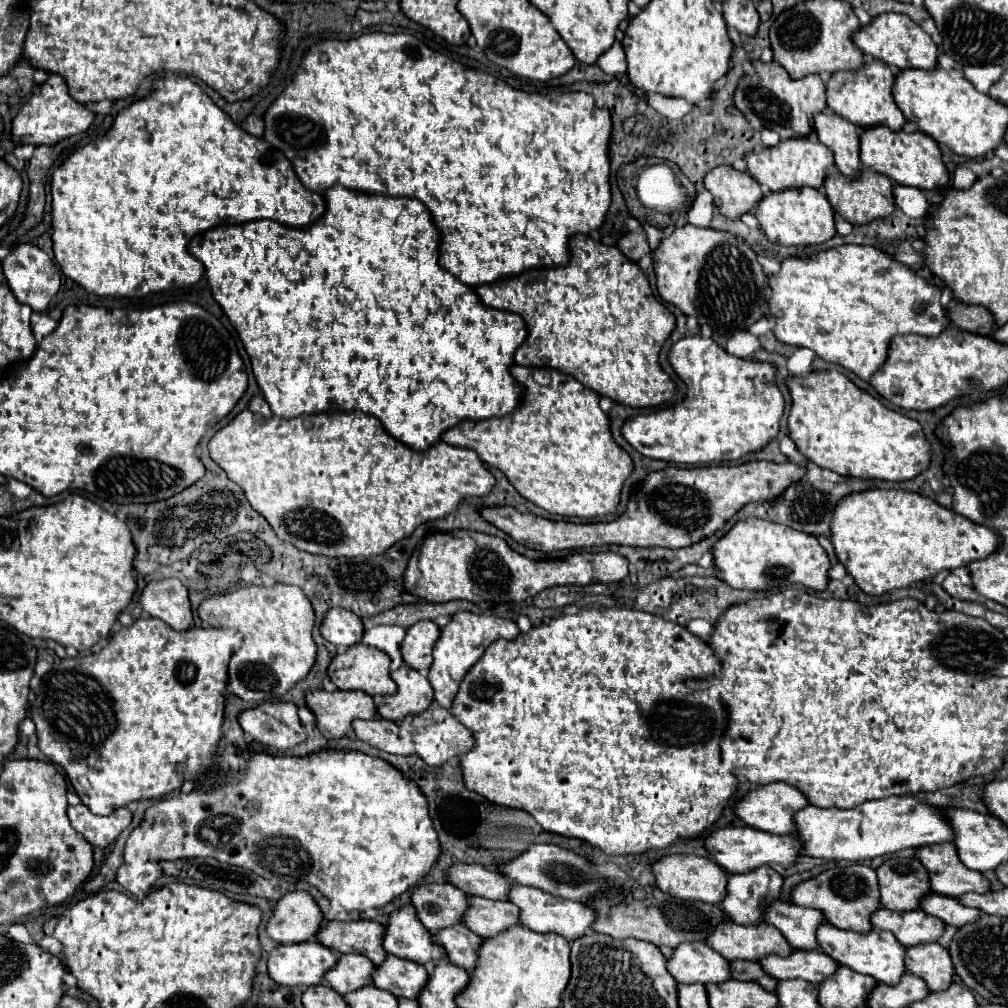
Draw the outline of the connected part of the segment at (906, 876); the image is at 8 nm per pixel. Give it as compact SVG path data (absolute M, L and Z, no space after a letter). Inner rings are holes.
M892 856L876 868L880 904L888 910L916 910L918 900L930 892L926 868L914 856Z

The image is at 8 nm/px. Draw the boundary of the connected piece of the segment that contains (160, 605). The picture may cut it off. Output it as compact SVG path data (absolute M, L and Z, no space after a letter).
M178 578L150 580L140 594L140 606L174 630L186 630L194 624L188 590Z

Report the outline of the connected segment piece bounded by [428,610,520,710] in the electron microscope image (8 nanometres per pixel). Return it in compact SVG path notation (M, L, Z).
M466 610L456 612L450 618L450 622L440 630L440 636L432 650L434 662L428 670L428 680L434 690L434 700L442 708L448 710L450 700L454 700L454 692L458 690L458 684L462 682L462 676L468 672L468 668L472 668L476 664L476 660L480 660L482 652L498 638L512 640L518 634L520 634L520 630L518 630L516 622L512 622L512 620L498 618L498 616L486 616L486 614L474 614L474 612L466 612Z

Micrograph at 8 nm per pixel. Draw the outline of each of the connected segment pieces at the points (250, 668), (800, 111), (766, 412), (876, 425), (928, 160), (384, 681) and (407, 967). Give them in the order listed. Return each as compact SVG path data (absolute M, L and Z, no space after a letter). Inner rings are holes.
M246 586L234 592L220 592L200 602L198 616L206 626L234 628L244 636L242 646L246 648L234 652L228 664L228 690L248 704L282 698L314 666L314 612L298 586Z
M752 60L752 72L744 74L734 90L734 106L742 114L754 112L760 118L762 128L774 130L782 140L800 138L812 132L812 114L826 110L826 86L818 74L792 80L778 62L766 64L762 60Z
M686 336L686 338L680 338L676 344L672 344L668 352L668 362L676 372L676 376L686 384L684 400L680 404L674 404L670 408L664 408L652 414L634 416L626 420L620 430L626 442L642 456L676 462L676 464L728 462L764 448L778 434L780 418L784 414L784 398L778 386L774 384L772 364L736 358L728 354L712 338L702 338L702 336Z
M812 370L808 376L790 376L786 386L792 396L792 408L788 414L788 436L796 444L798 452L820 468L828 468L836 474L850 474L854 478L878 478L878 480L910 480L918 476L930 464L930 444L924 438L922 426L886 408L874 396L862 392L838 370Z
M872 126L860 134L860 162L902 186L920 190L942 190L948 186L948 170L940 158L938 144L924 132L906 134L904 130L890 130L886 126Z
M362 642L346 648L340 654L336 654L328 666L328 676L340 690L362 690L370 696L384 696L384 694L396 692L396 684L390 680L390 658L388 658L388 654L384 654L378 648L366 646Z
M386 954L386 960L378 964L374 970L372 984L378 986L380 990L392 992L396 998L416 1000L416 994L426 982L426 976L428 972L424 970L424 966Z

